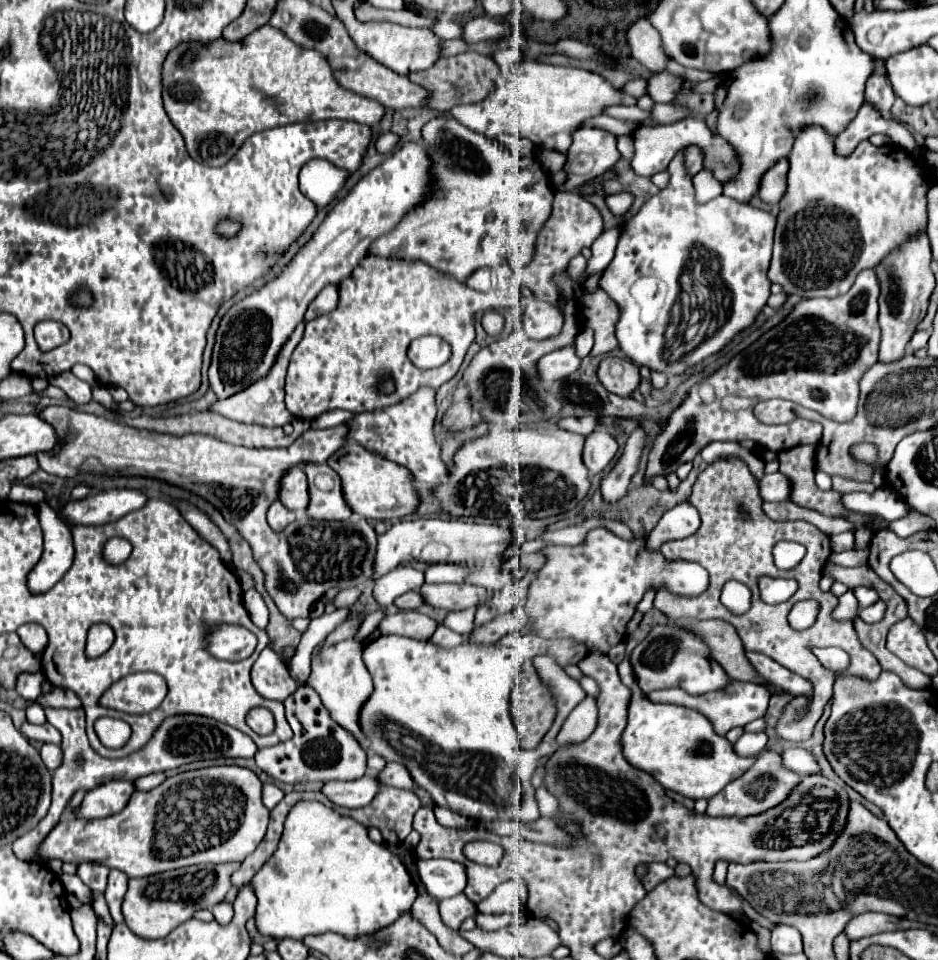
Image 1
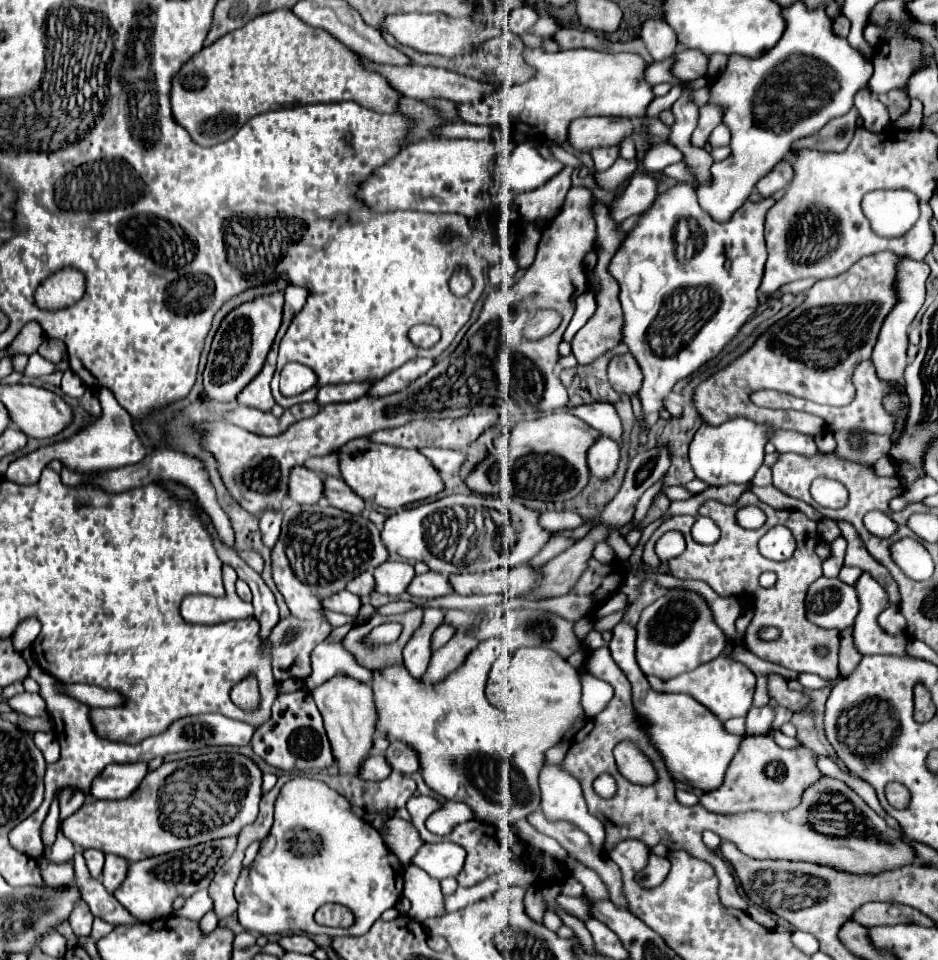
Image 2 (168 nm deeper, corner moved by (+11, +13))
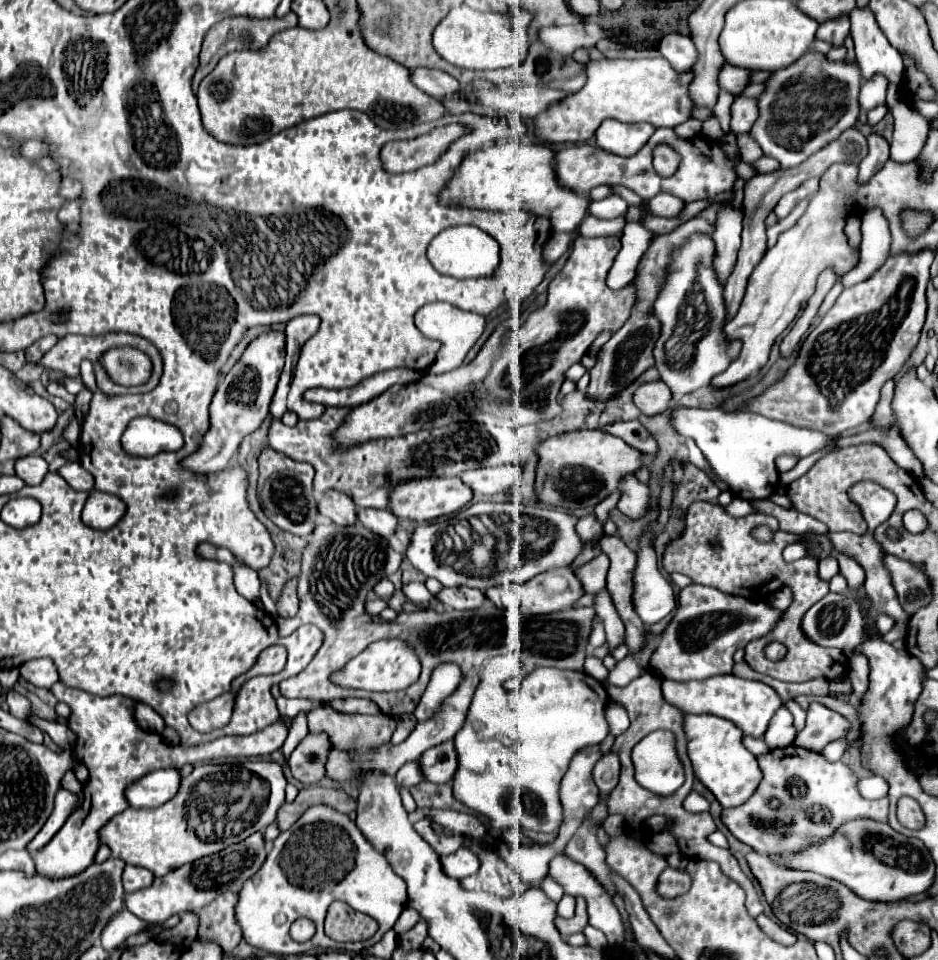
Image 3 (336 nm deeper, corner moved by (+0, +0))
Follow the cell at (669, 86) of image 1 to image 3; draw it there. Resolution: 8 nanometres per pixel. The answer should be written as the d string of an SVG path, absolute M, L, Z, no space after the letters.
M724 65L720 69L720 75L718 75L718 85L724 87L726 91L730 91L732 95L740 95L744 91L744 87L750 83L750 73L748 69L742 69L742 67L736 67L736 65Z

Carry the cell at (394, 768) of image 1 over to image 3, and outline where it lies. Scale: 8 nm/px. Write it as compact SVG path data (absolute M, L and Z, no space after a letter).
M452 741L436 745L434 749L428 749L420 757L420 761L422 761L424 777L432 783L450 783L458 767L458 755Z

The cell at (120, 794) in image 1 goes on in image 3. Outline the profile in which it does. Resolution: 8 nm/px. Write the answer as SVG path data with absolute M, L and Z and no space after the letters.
M162 769L148 773L140 781L132 783L126 789L126 799L130 807L158 807L170 801L174 793L178 793L180 785L180 769Z

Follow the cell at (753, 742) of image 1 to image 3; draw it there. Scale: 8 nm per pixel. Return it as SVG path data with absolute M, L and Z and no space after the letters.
M782 705L776 715L770 721L770 727L764 735L764 741L768 743L770 749L778 749L778 747L788 747L794 743L796 737L796 727L794 727L794 719L792 713Z

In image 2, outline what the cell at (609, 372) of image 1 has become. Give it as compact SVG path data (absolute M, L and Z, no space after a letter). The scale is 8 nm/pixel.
M627 352L627 354L619 354L619 356L611 358L611 362L607 366L607 378L619 394L635 394L641 386L643 374L641 374L635 358Z

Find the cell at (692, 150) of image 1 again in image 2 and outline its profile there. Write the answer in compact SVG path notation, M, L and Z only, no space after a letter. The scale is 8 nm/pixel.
M703 106L701 108L701 118L699 118L699 124L691 136L691 144L693 146L703 146L711 134L711 130L715 126L721 124L721 108L715 108L715 106Z

